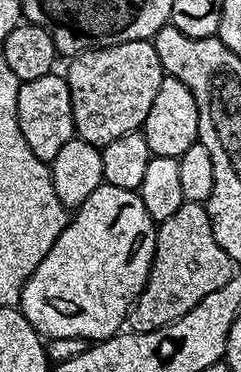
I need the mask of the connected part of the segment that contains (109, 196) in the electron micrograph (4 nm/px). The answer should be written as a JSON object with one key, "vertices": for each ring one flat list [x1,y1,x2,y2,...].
{"vertices":[[104,183,81,207,75,208,66,229,50,245,50,253,42,257,42,265,26,281,22,289,19,311,30,321,30,325,41,336,49,340,56,338,82,338,89,341,111,339,125,326,128,311,132,308,146,285,152,268,156,248,157,224,153,223,146,205,142,205,139,191,118,189]]}

